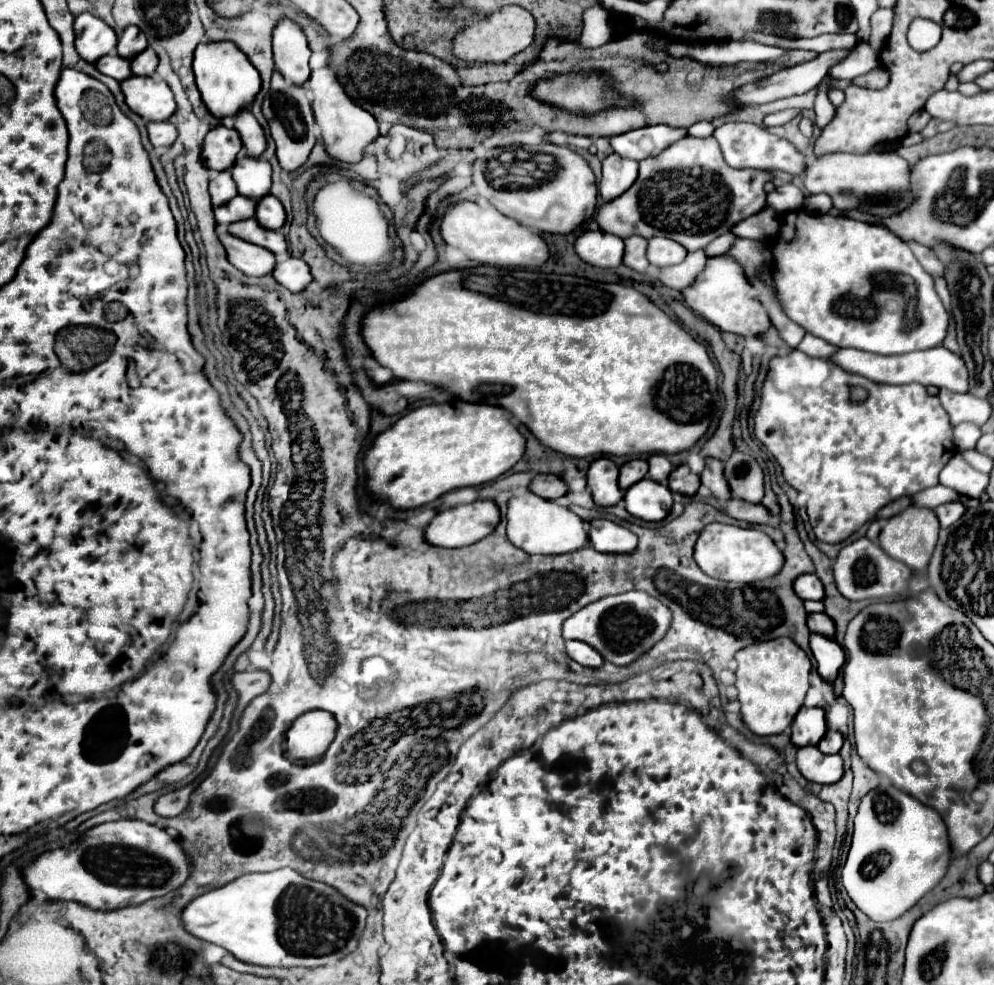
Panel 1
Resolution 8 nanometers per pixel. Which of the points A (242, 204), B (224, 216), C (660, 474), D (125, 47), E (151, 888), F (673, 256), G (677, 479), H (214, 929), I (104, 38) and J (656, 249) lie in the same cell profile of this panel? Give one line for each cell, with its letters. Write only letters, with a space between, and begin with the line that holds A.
A B
C
D
E
F J
G
H
I

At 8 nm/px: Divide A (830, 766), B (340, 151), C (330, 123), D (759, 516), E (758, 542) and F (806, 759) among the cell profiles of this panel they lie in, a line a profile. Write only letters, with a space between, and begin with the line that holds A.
A F
B C
D
E

